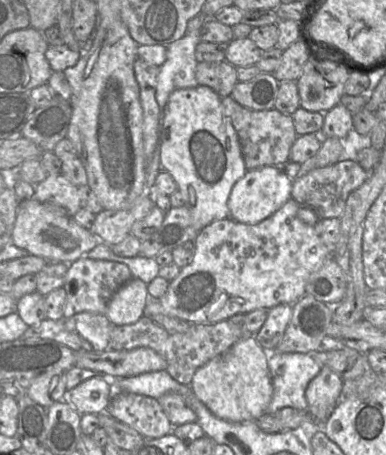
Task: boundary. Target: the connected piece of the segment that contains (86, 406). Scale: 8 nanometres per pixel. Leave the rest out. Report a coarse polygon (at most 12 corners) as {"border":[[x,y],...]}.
{"border":[[101,377],[69,391],[81,415],[105,411],[114,389]]}

